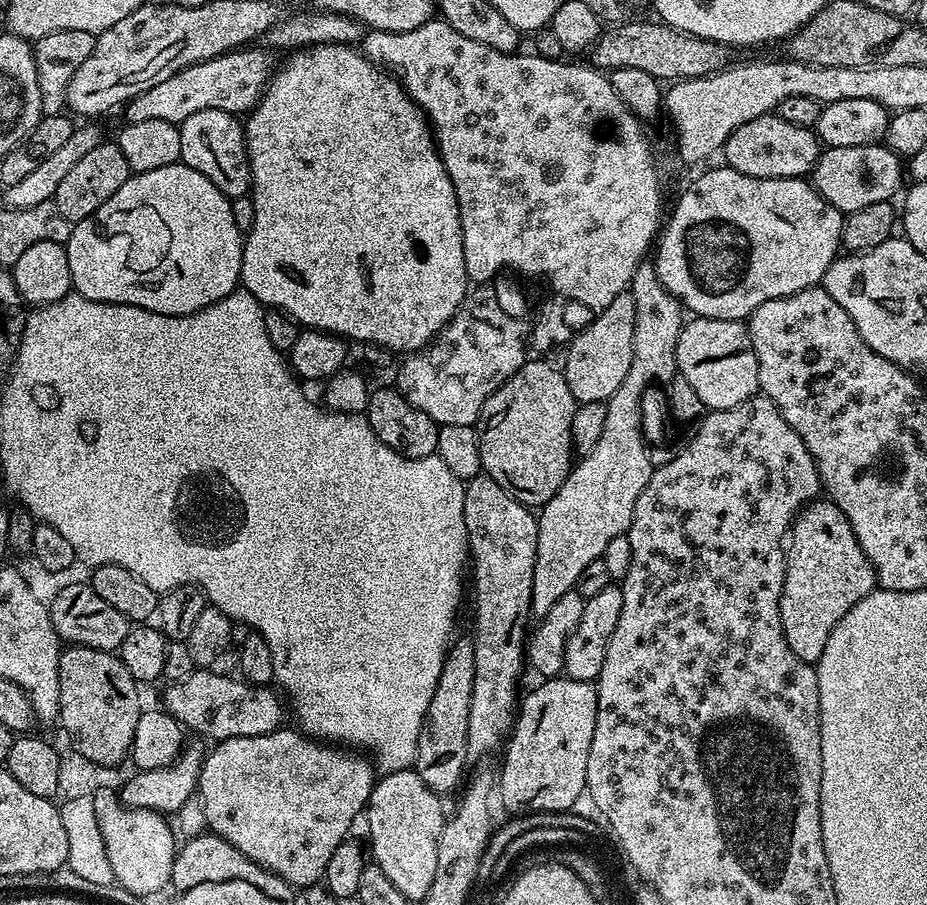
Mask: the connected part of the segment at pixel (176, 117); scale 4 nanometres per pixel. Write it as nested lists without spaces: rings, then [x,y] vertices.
[[[245,46],[239,50],[224,52],[200,64],[191,64],[150,86],[145,92],[128,101],[123,109],[127,123],[146,122],[146,118],[162,118],[162,122],[180,123],[198,110],[222,110],[233,114],[247,114],[260,101],[264,88],[274,71],[274,63],[263,47]]]

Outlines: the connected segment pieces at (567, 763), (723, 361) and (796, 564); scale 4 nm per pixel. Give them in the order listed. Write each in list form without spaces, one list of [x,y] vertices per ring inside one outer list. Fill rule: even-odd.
[[[561,674],[551,681],[552,696],[548,696],[548,688],[544,684],[547,683],[540,682],[525,696],[523,693],[503,749],[504,769],[500,776],[498,772],[498,800],[504,803],[506,811],[512,812],[508,814],[567,812],[575,809],[580,796],[582,800],[586,792],[586,761],[590,759],[590,742],[594,742],[594,722],[598,710],[596,685],[591,680],[571,680]]]
[[[696,316],[692,321],[685,323],[680,332],[678,346],[676,347],[676,366],[679,375],[694,386],[698,398],[709,409],[721,412],[730,407],[731,404],[746,402],[748,397],[757,395],[758,385],[756,383],[756,355],[748,343],[748,326],[744,322],[725,322],[718,318],[709,316]]]
[[[827,498],[801,507],[786,540],[780,621],[790,650],[802,662],[816,665],[826,650],[826,638],[866,594],[877,591],[876,567],[866,558],[842,510]]]

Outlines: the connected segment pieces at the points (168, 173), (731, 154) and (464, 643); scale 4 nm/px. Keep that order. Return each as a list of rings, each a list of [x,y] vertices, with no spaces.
[[[182,162],[170,166],[158,166],[158,170],[146,170],[129,175],[128,181],[111,198],[102,202],[102,206],[98,206],[98,210],[94,210],[94,214],[90,214],[90,218],[82,218],[78,223],[72,225],[72,233],[66,247],[70,258],[70,274],[75,295],[85,296],[87,300],[94,302],[138,306],[142,310],[150,310],[154,314],[166,314],[167,316],[185,316],[194,314],[203,308],[209,308],[210,305],[226,298],[226,294],[236,291],[240,284],[244,236],[234,223],[231,206],[231,199],[224,196],[222,190],[218,190],[218,186],[214,186],[214,182],[210,182],[210,178],[206,178],[206,174],[198,174],[198,170],[194,170]]]
[[[769,114],[742,122],[728,136],[722,155],[727,167],[738,170],[738,174],[750,174],[750,178],[804,178],[811,173],[821,151],[820,138],[813,129],[794,126],[786,118]]]
[[[468,634],[457,635],[448,646],[448,657],[444,659],[442,674],[434,690],[434,698],[430,698],[430,706],[424,715],[416,747],[414,771],[434,793],[445,794],[444,792],[452,791],[455,793],[465,779],[464,767],[469,767],[470,764],[466,750],[466,734],[470,724],[470,694],[473,691],[474,646],[472,637]]]

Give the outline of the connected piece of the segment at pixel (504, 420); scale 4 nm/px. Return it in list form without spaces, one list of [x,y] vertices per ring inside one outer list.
[[[525,359],[524,365],[501,388],[494,390],[490,398],[486,398],[480,411],[478,431],[483,475],[494,478],[494,482],[498,482],[506,494],[529,506],[543,506],[550,498],[554,498],[574,467],[572,423],[576,406],[574,394],[570,394],[570,386],[557,365],[555,368],[544,360]]]

